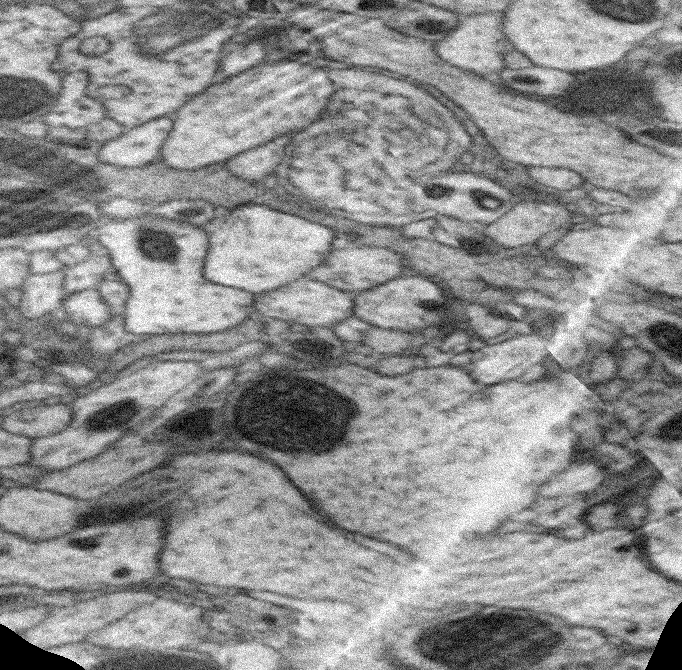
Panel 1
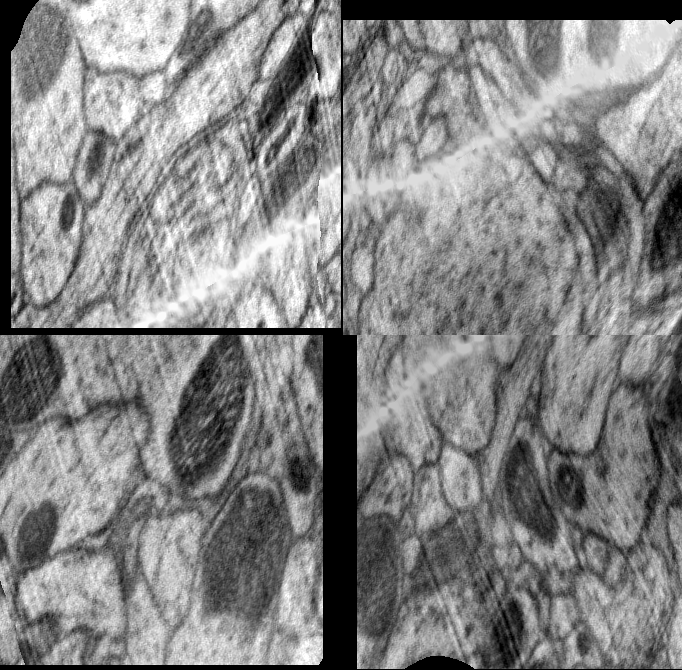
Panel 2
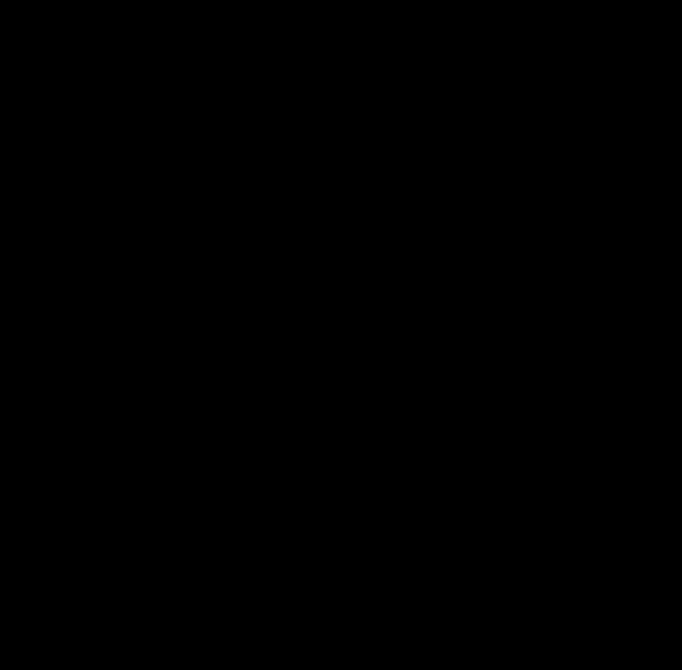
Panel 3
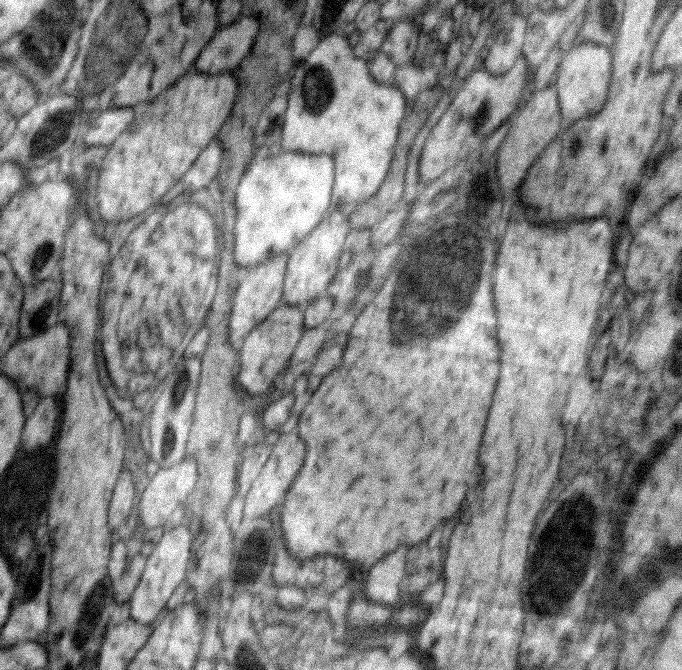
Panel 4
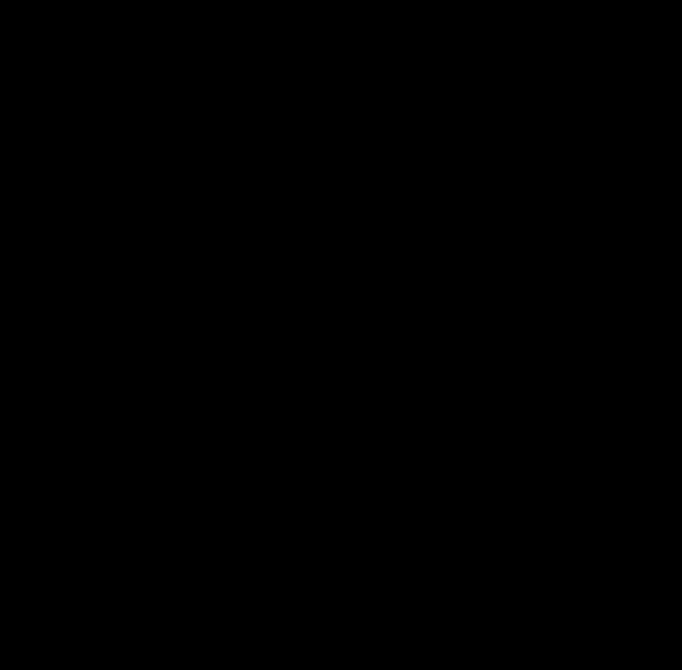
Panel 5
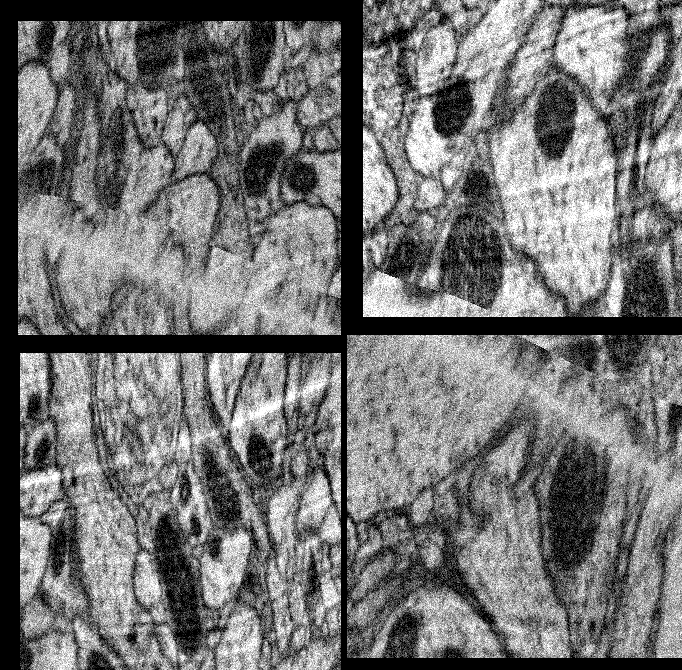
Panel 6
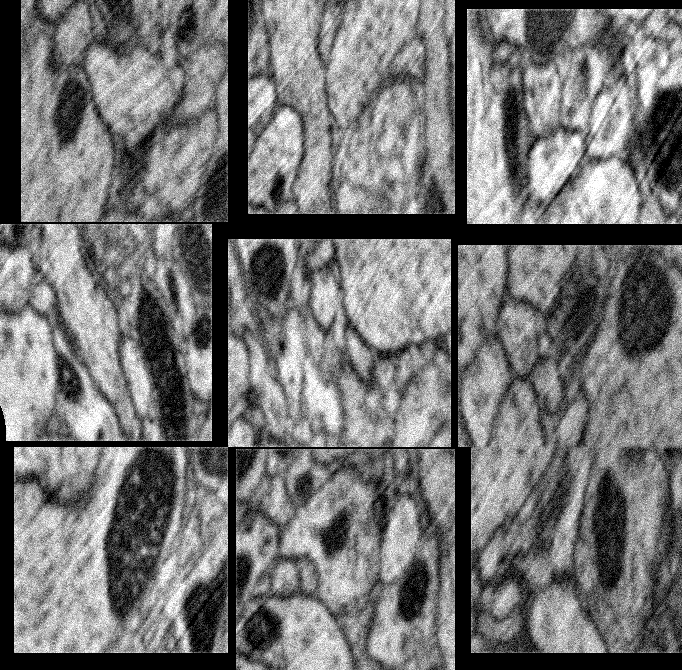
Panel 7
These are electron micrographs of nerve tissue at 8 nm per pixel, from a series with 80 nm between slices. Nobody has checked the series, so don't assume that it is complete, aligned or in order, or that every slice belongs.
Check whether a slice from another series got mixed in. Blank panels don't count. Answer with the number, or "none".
none

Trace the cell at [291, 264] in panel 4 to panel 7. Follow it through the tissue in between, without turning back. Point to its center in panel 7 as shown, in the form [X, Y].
[516, 331]

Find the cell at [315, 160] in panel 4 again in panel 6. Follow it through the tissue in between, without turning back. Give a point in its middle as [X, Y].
[289, 270]

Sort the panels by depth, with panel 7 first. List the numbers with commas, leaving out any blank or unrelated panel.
7, 2, 6, 1, 4

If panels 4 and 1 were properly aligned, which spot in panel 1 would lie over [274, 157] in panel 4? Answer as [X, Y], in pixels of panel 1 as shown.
[215, 225]

